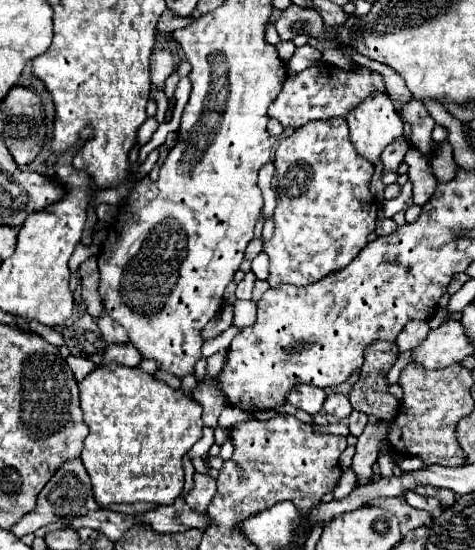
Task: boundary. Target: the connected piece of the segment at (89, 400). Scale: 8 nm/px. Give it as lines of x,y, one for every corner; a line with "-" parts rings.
120,363
98,365
78,389
84,421
90,427
82,463
92,479
96,503
102,507
136,501
174,503
184,487
182,457
202,437
202,405
154,375

